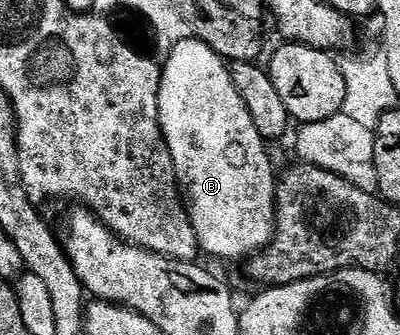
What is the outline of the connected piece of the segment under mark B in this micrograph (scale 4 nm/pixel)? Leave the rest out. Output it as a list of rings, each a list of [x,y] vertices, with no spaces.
[[[195,37],[180,41],[162,61],[158,111],[160,126],[174,159],[176,180],[201,250],[212,257],[226,257],[230,261],[259,253],[276,231],[278,173],[272,170],[269,146],[254,127],[250,111],[234,85],[231,68],[218,54],[210,51],[206,43]]]

